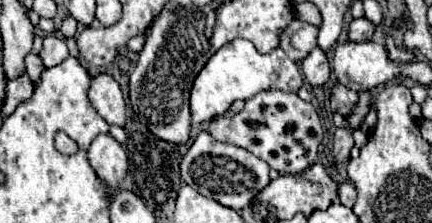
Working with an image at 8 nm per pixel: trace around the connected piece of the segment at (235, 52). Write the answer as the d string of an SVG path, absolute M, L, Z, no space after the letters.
M233 39L225 43L201 69L191 89L191 117L193 123L211 121L217 115L223 115L233 101L247 101L259 91L281 89L281 91L299 91L303 85L303 75L299 65L291 61L283 49L273 49L271 53L259 53L251 41Z

